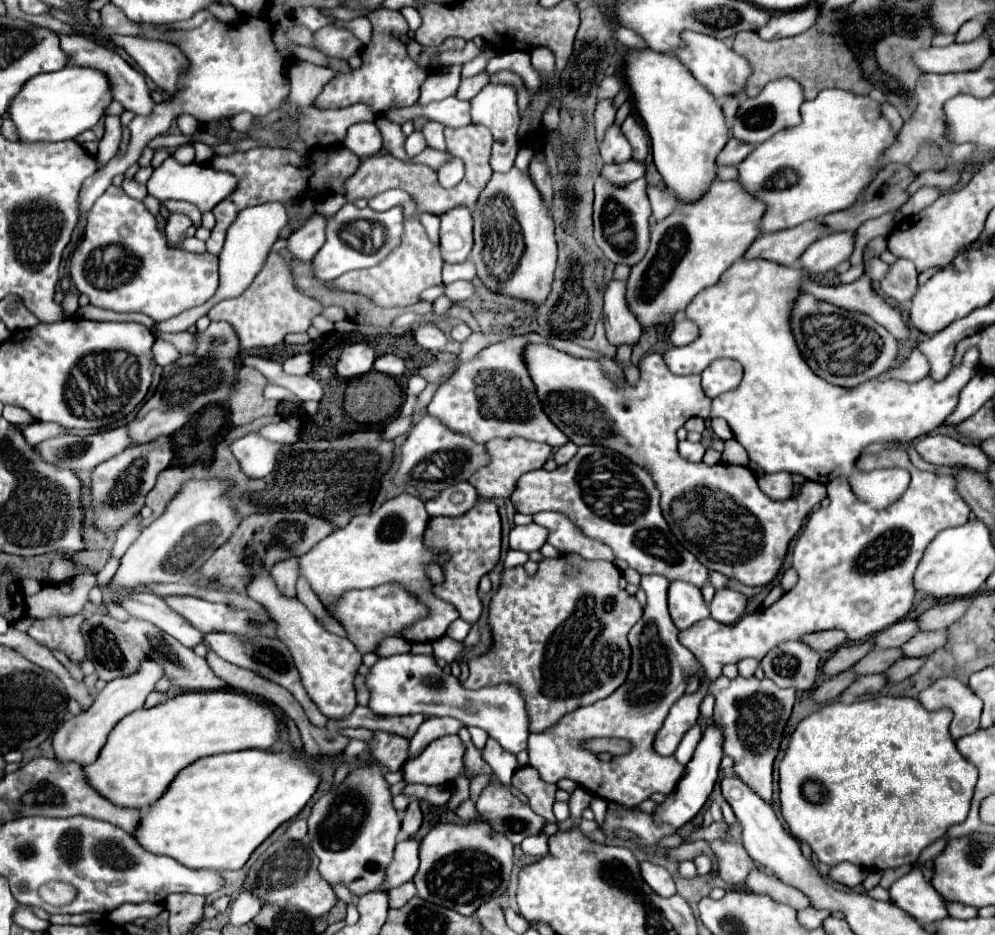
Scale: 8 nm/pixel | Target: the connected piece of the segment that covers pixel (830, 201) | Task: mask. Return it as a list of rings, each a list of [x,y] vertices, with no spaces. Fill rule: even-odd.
[[[823,89],[815,101],[805,101],[799,125],[779,131],[737,165],[737,181],[743,191],[767,203],[767,213],[759,221],[761,235],[789,229],[853,205],[873,181],[875,163],[895,137],[889,123],[881,117],[879,103],[871,97],[841,89]],[[785,169],[795,177],[785,177]]]

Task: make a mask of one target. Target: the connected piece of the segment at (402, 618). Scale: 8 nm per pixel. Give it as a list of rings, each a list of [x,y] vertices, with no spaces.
[[[381,585],[375,589],[363,589],[363,591],[347,591],[335,607],[335,615],[345,627],[349,639],[361,653],[369,653],[377,647],[377,643],[383,637],[395,637],[405,625],[411,625],[413,621],[421,619],[427,613],[427,609],[415,601],[413,595],[409,595],[399,585]]]

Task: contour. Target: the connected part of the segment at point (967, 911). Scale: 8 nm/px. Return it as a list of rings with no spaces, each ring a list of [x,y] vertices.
[[[947,901],[947,909],[949,909],[951,917],[955,917],[955,919],[971,919],[971,917],[977,917],[977,911],[979,911],[975,907],[967,907],[961,903],[949,903],[949,901]]]

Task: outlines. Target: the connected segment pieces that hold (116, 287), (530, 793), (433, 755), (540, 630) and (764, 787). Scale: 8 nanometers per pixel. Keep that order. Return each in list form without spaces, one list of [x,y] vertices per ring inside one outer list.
[[[111,185],[91,207],[83,241],[71,255],[71,281],[79,293],[85,293],[91,305],[117,313],[145,313],[153,321],[171,319],[191,307],[209,301],[219,285],[217,257],[211,253],[189,253],[179,247],[169,247],[157,229],[157,217],[151,215],[141,201],[131,199],[121,187]]]
[[[519,767],[513,775],[513,787],[519,789],[523,795],[527,795],[527,799],[531,801],[529,807],[537,815],[541,815],[545,821],[555,823],[555,815],[553,815],[551,807],[555,803],[557,785],[541,781],[539,773],[531,767]]]
[[[445,735],[429,743],[429,747],[415,759],[405,761],[403,781],[439,785],[455,783],[459,777],[473,779],[475,775],[465,767],[465,745],[457,735]]]
[[[541,559],[533,577],[527,577],[523,567],[503,569],[501,585],[489,603],[487,623],[493,635],[493,647],[469,659],[469,677],[461,685],[467,689],[481,689],[495,683],[515,683],[525,701],[531,721],[531,733],[555,725],[565,713],[591,705],[597,699],[611,695],[627,677],[629,671],[629,643],[627,633],[635,621],[641,619],[643,607],[639,601],[619,587],[621,571],[609,561],[575,559],[581,567],[579,577],[569,579],[563,573],[565,559]]]
[[[725,675],[709,683],[707,693],[715,697],[713,725],[723,731],[723,751],[735,761],[733,773],[741,777],[759,797],[771,803],[771,773],[777,749],[783,737],[785,723],[795,703],[795,689],[781,689],[771,679],[741,677],[727,679]]]

